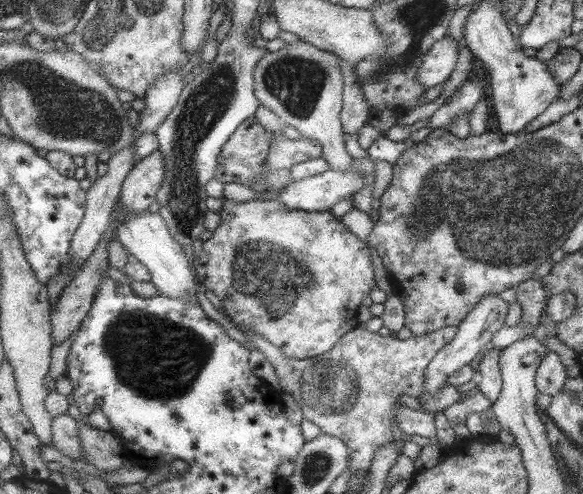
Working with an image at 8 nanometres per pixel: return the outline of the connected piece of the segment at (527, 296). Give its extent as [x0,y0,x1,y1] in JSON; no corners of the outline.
[516,277,547,326]

